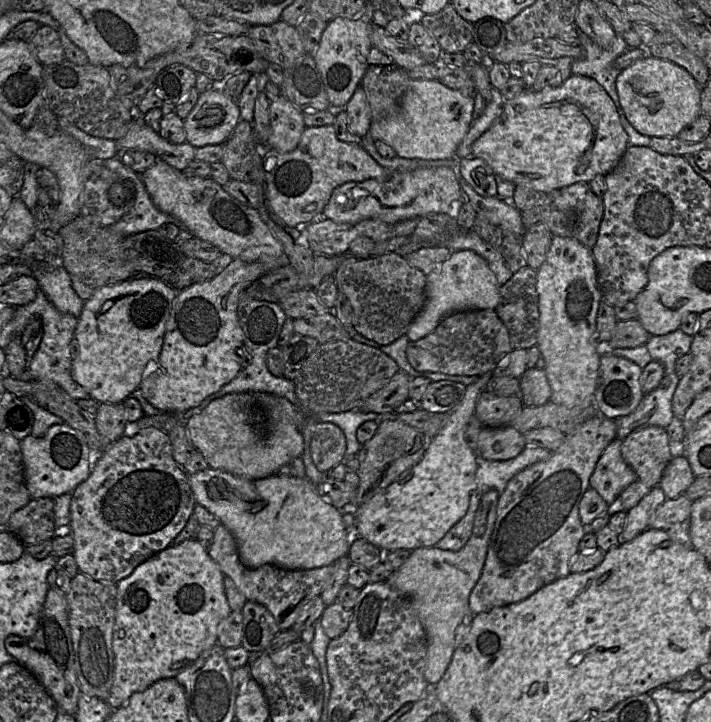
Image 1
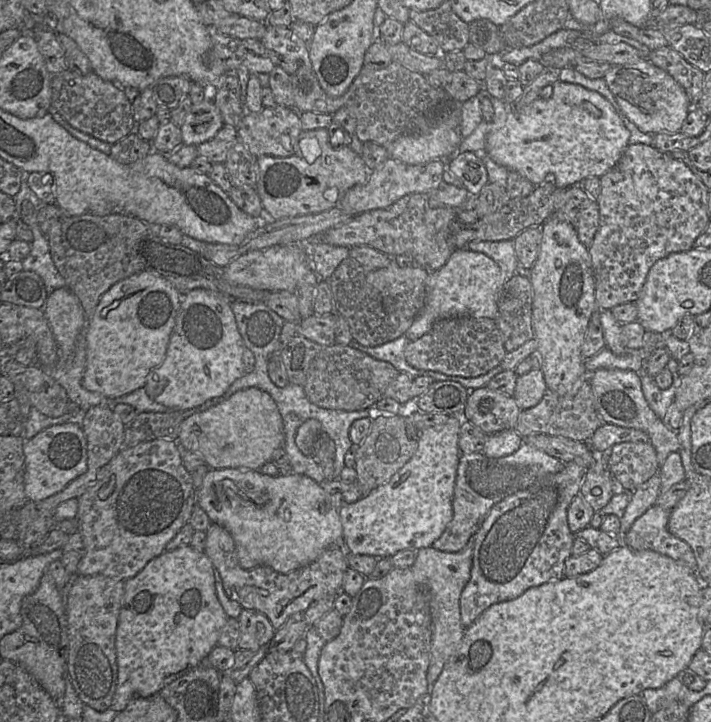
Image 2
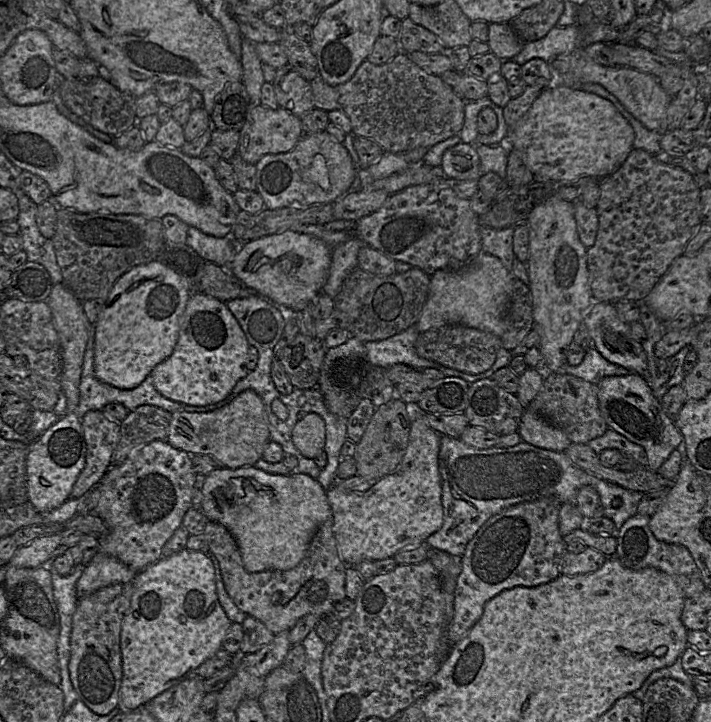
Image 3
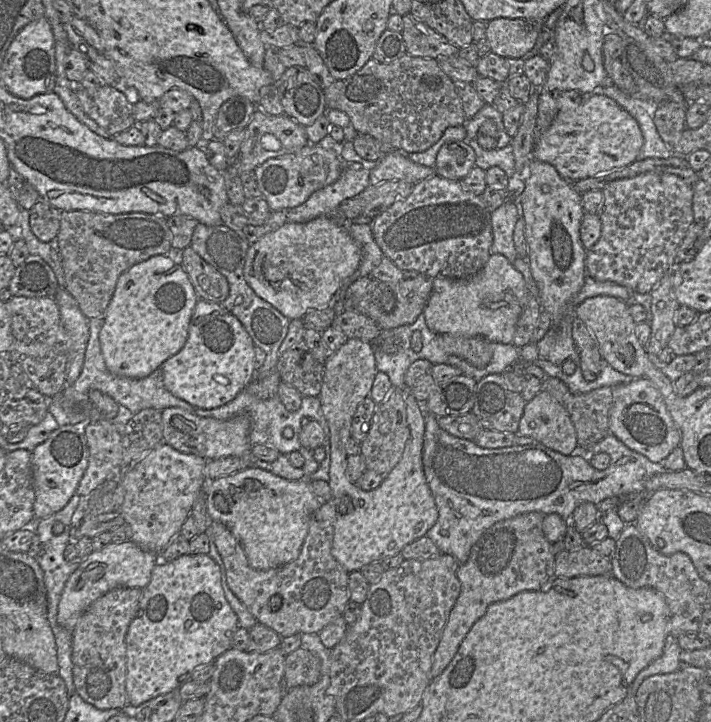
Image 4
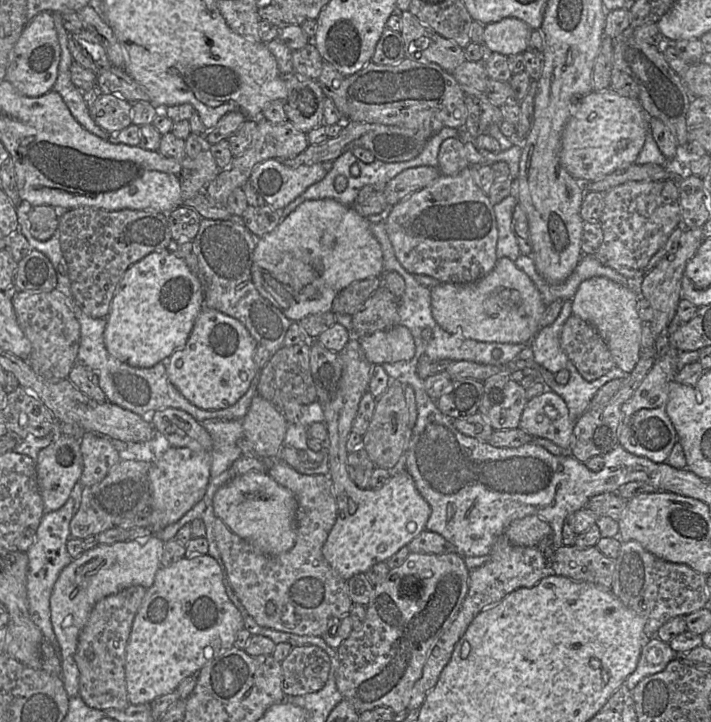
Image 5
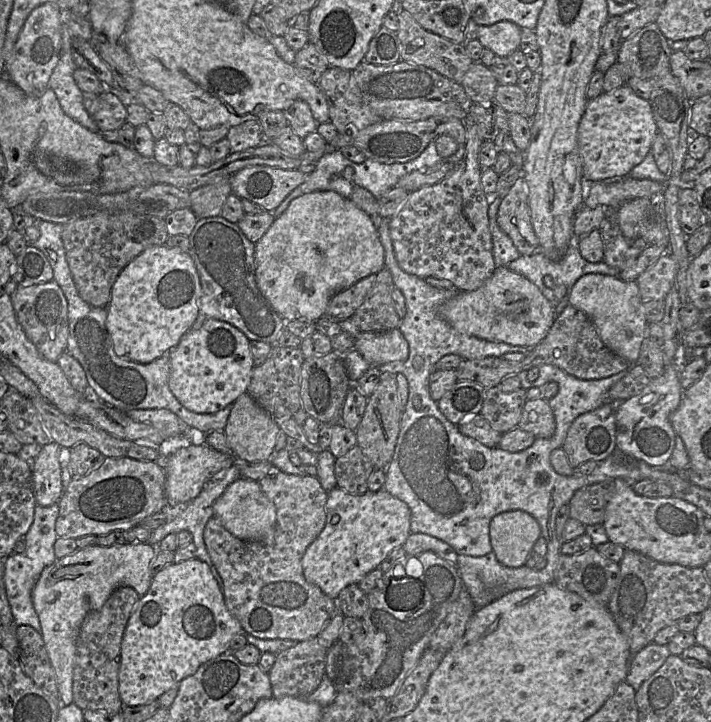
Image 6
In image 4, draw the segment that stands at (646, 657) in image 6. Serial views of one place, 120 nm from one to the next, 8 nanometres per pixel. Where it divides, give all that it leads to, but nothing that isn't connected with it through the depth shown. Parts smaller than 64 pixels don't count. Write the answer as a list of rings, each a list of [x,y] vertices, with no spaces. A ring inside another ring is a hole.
[[[668,636],[662,655],[637,674],[633,683],[629,687],[628,694],[636,697],[637,691],[642,682],[652,675],[667,674],[680,669],[679,655],[681,651],[682,650],[677,643],[677,638]]]

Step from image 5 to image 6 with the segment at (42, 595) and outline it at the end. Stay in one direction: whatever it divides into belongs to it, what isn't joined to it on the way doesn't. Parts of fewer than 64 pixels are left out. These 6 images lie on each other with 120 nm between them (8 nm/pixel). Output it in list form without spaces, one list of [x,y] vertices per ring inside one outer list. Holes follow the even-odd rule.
[[[58,503],[45,507],[37,504],[35,507],[33,523],[25,535],[25,551],[20,554],[13,552],[4,559],[4,582],[14,622],[17,626],[31,626],[38,632],[41,630],[41,625],[33,606],[32,591],[44,568],[57,560],[54,552],[54,543],[58,538],[55,531],[58,515]],[[43,527],[48,527],[47,533],[42,533]]]

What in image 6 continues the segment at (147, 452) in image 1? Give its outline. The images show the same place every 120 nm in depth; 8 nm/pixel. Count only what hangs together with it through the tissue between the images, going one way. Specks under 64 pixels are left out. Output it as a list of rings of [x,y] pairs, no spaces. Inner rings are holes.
[[[204,443],[182,447],[161,463],[166,474],[167,503],[169,506],[174,506],[195,499],[207,485],[207,481],[217,472],[232,467],[236,463],[236,458],[233,454],[217,451]]]

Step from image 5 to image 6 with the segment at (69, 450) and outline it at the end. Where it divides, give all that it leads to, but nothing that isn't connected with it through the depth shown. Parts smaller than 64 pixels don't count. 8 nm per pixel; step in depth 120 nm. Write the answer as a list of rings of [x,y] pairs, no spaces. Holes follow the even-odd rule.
[[[51,441],[42,447],[31,465],[34,497],[40,506],[58,503],[64,492],[59,462],[60,449],[59,444]]]

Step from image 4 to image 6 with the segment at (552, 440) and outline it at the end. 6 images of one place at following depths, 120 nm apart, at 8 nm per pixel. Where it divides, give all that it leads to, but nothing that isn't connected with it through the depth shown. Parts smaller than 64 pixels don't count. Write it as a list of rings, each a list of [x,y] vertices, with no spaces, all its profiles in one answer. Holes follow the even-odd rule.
[[[527,399],[518,427],[532,433],[536,438],[550,438],[556,428],[555,418],[548,400]]]

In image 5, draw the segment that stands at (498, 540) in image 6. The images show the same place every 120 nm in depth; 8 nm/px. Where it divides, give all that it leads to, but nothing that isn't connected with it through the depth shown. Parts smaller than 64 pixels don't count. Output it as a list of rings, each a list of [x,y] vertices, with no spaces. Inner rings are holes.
[[[526,516],[512,521],[504,530],[504,535],[512,545],[533,547],[548,535],[551,526],[538,516]]]

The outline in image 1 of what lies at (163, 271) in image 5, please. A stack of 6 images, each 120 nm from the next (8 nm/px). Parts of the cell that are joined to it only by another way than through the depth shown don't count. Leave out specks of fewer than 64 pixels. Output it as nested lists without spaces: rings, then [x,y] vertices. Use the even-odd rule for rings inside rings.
[[[154,277],[131,278],[97,290],[85,301],[75,330],[72,377],[99,404],[121,403],[140,389],[148,366],[158,362],[162,351],[166,324],[177,295],[169,284]]]

